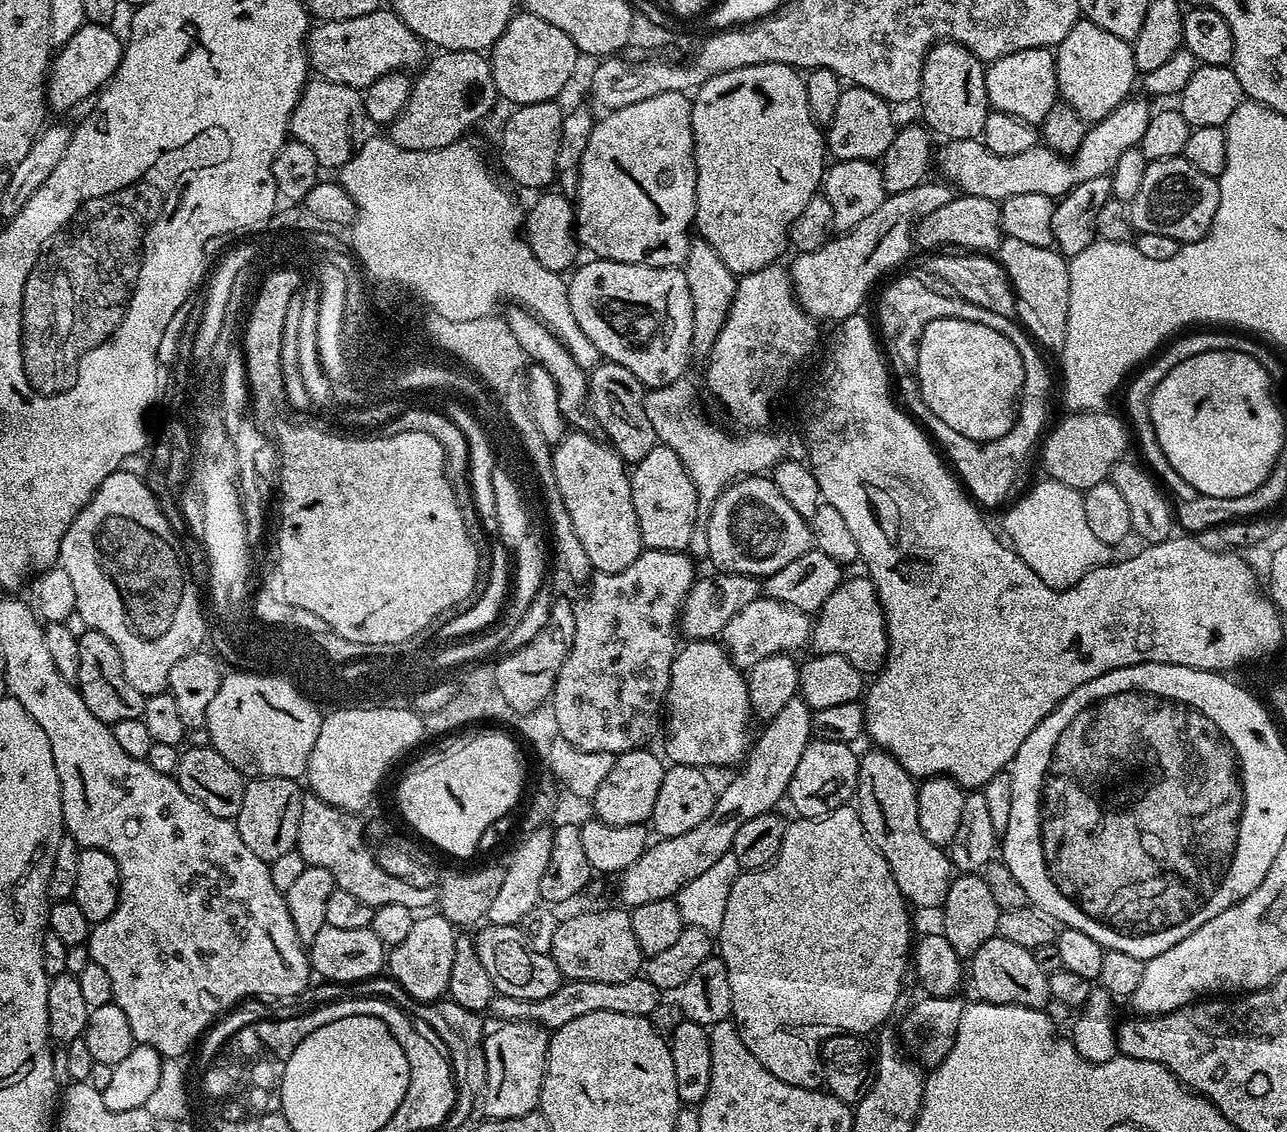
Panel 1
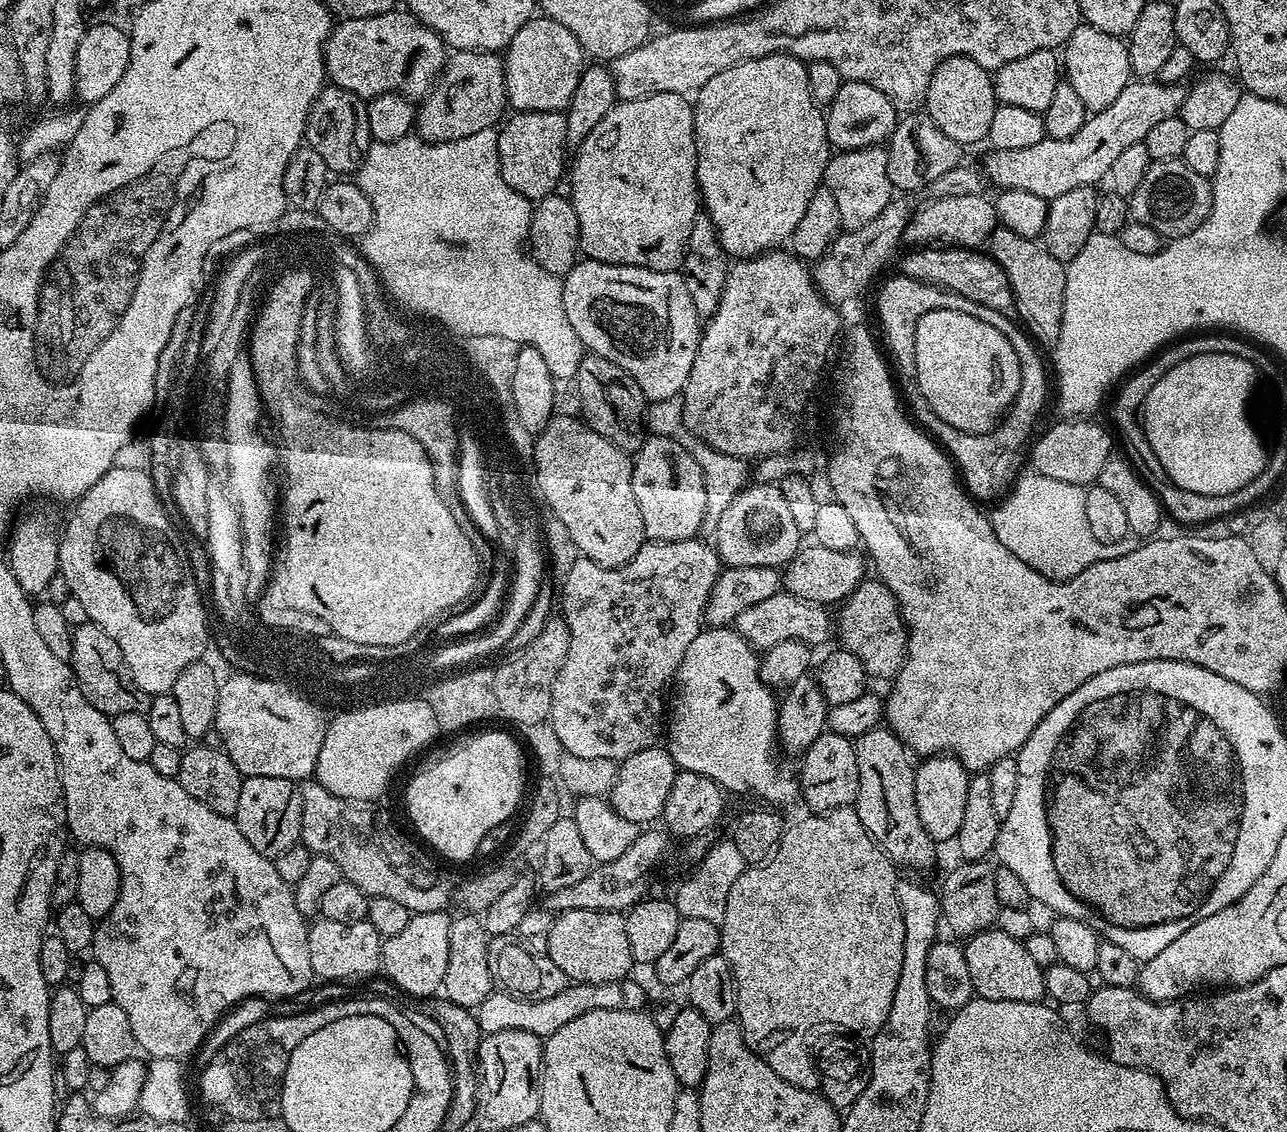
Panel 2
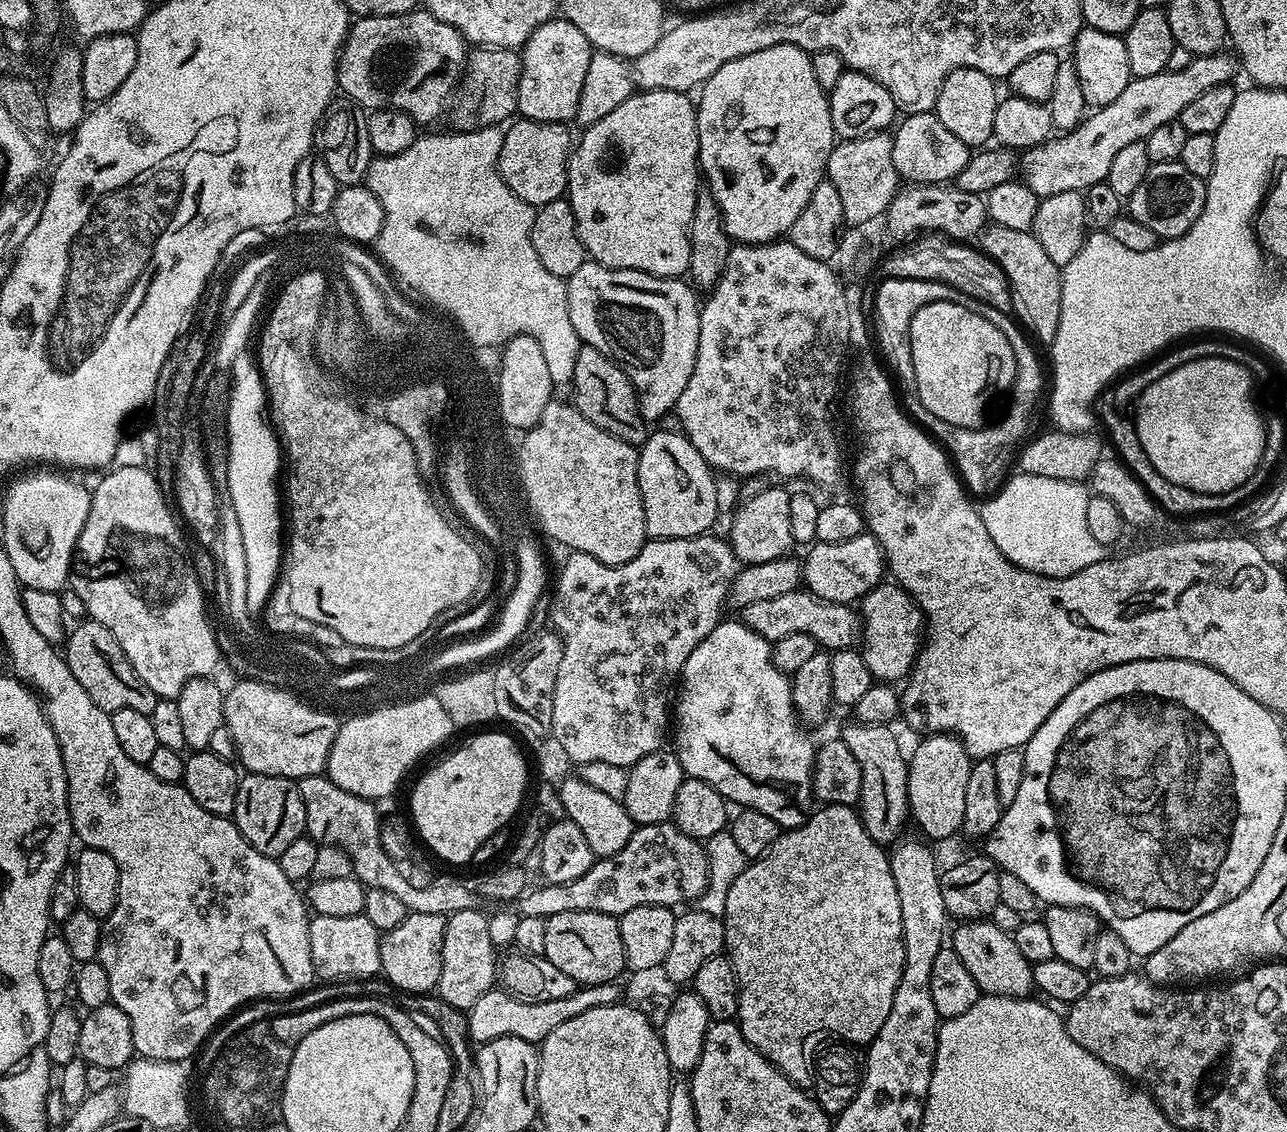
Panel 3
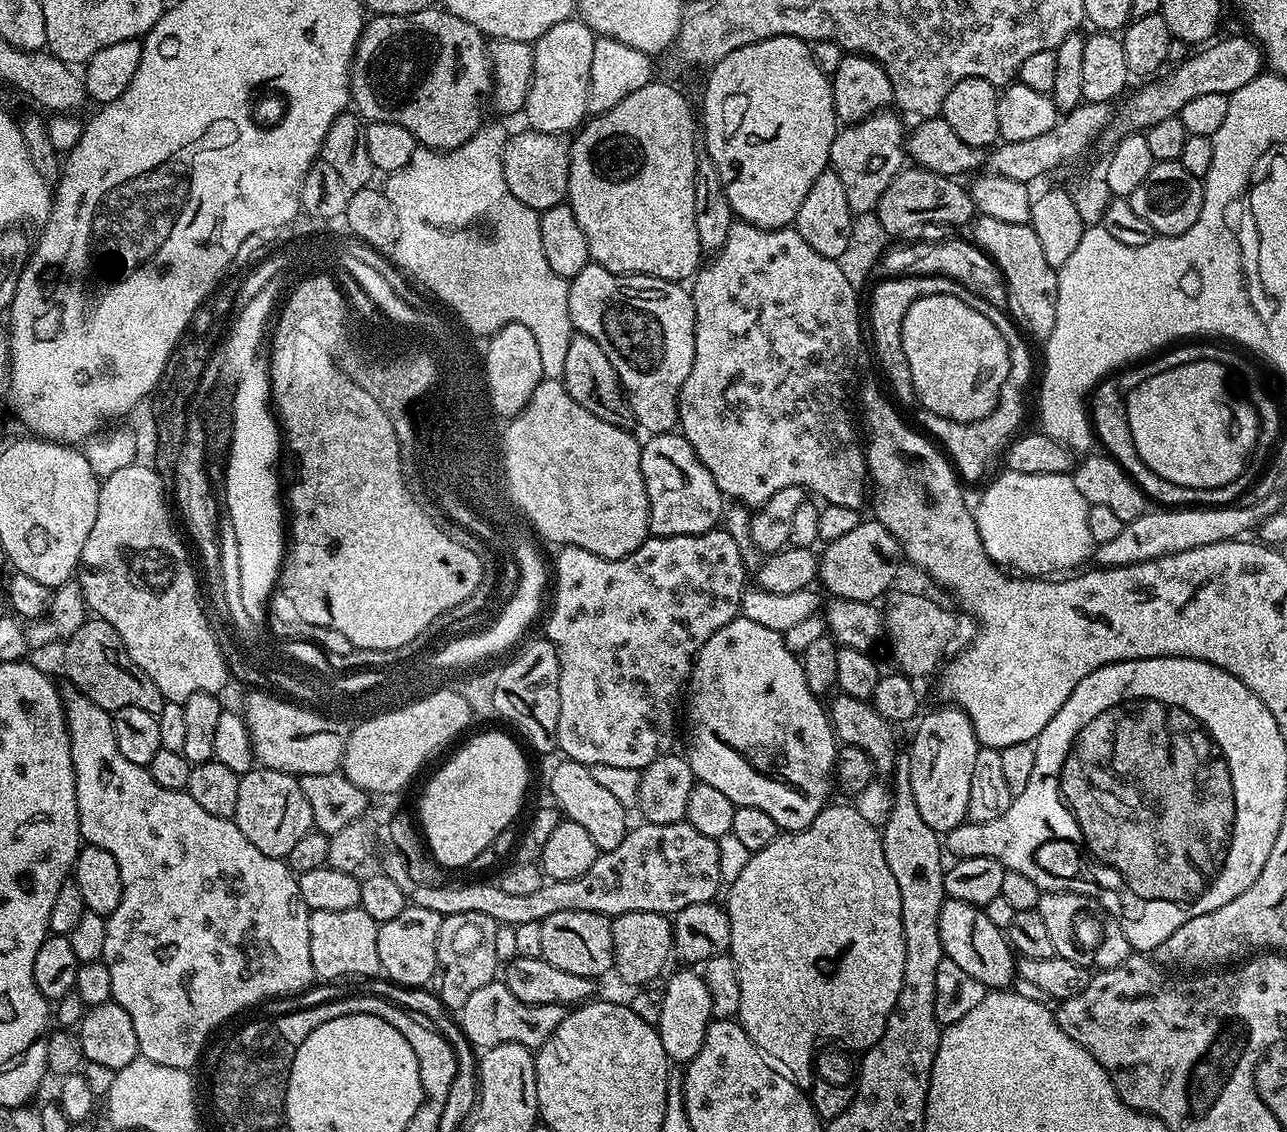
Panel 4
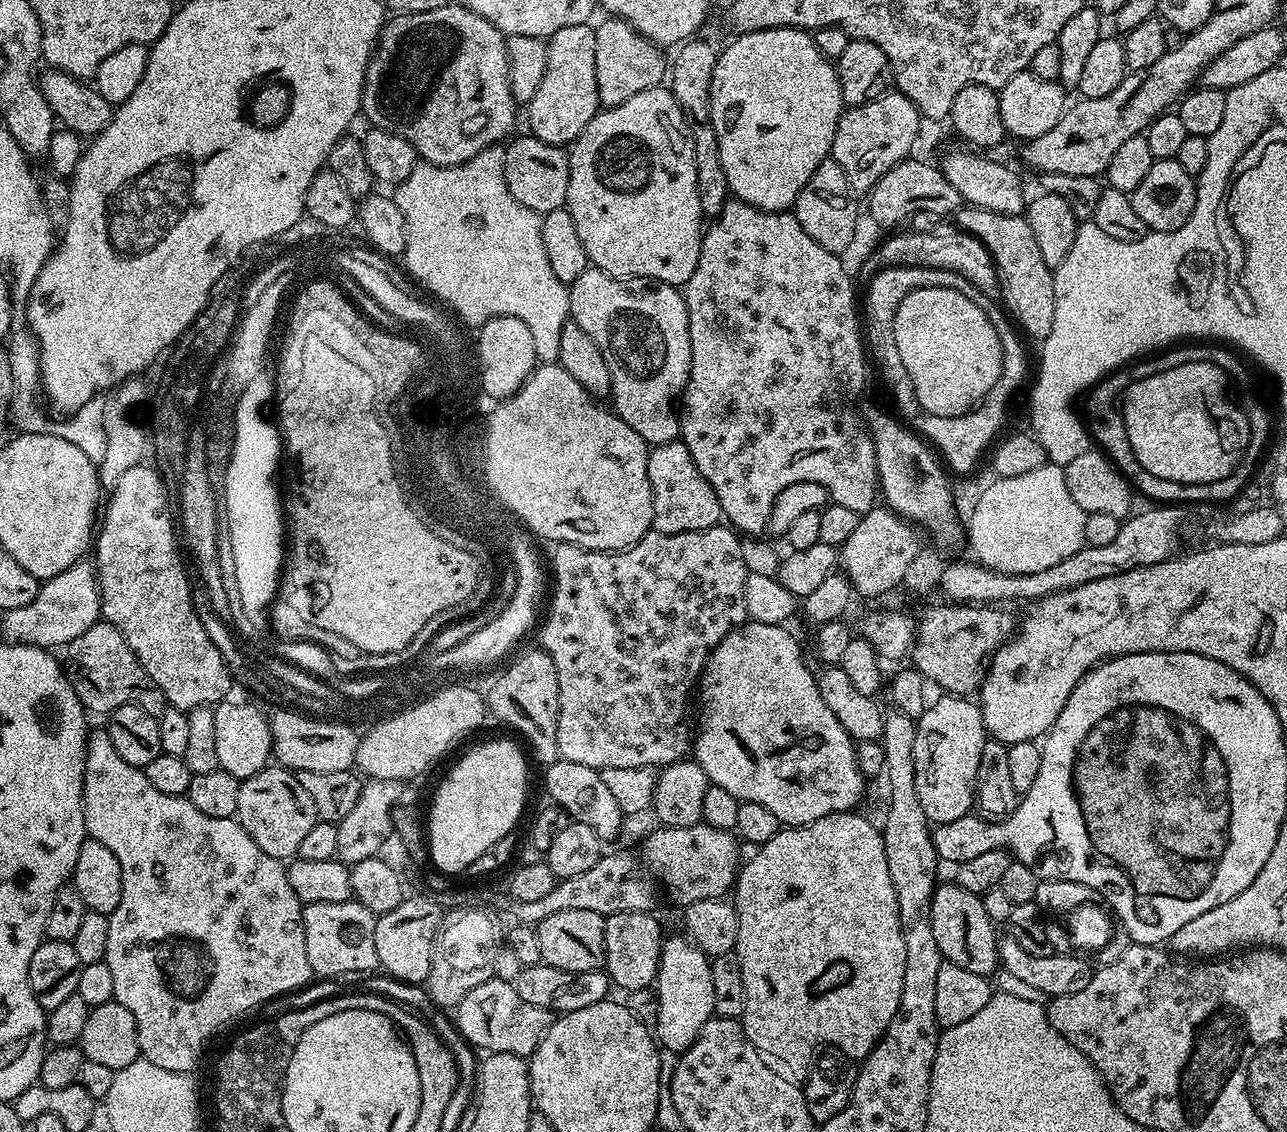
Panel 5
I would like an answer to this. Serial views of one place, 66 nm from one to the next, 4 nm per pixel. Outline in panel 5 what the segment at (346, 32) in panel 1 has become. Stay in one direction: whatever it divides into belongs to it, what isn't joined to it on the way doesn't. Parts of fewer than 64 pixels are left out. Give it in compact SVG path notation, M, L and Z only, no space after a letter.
M450 2L438 10L430 10L429 12L405 12L393 15L385 23L384 29L380 31L376 51L372 54L372 61L368 63L368 73L364 79L360 106L363 119L368 119L367 123L371 127L390 130L390 134L398 134L402 138L406 138L406 142L410 142L410 146L414 146L417 157L423 163L433 164L434 166L454 166L466 162L470 158L474 158L474 154L486 150L492 144L507 141L513 135L512 127L516 124L518 105L510 90L508 41L504 33L498 31L490 22L486 22L486 18L474 14L460 2Z

